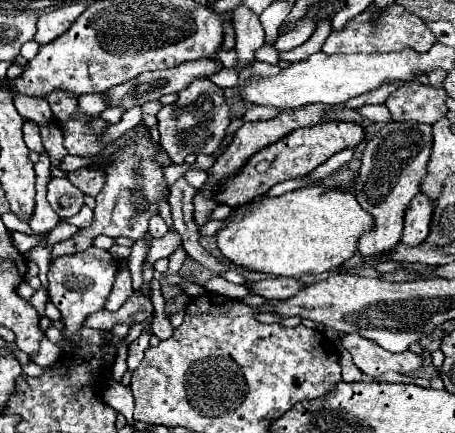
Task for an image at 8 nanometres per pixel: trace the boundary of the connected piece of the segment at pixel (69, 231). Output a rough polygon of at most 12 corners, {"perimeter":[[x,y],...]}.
{"perimeter":[[58,224],[44,240],[46,244],[56,244],[72,234],[78,234],[80,228],[72,224]]}

